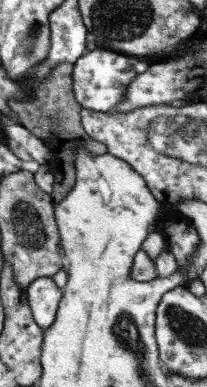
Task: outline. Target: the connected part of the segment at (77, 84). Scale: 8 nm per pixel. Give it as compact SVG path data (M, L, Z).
M95 48L83 53L74 62L72 68L72 91L75 100L80 104L81 108L102 113L111 111L115 108L117 103L124 97L128 82L131 82L133 78L135 78L136 73L133 71L133 67L131 66L132 61L133 59L131 57L123 55L118 51L108 51Z

